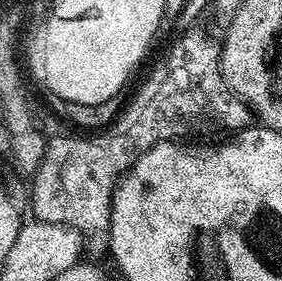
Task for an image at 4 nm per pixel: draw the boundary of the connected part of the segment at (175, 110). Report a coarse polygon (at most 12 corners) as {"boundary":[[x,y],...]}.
{"boundary":[[203,31],[111,126],[48,142],[31,211],[95,251],[115,186],[153,145],[238,133],[253,112]]}

